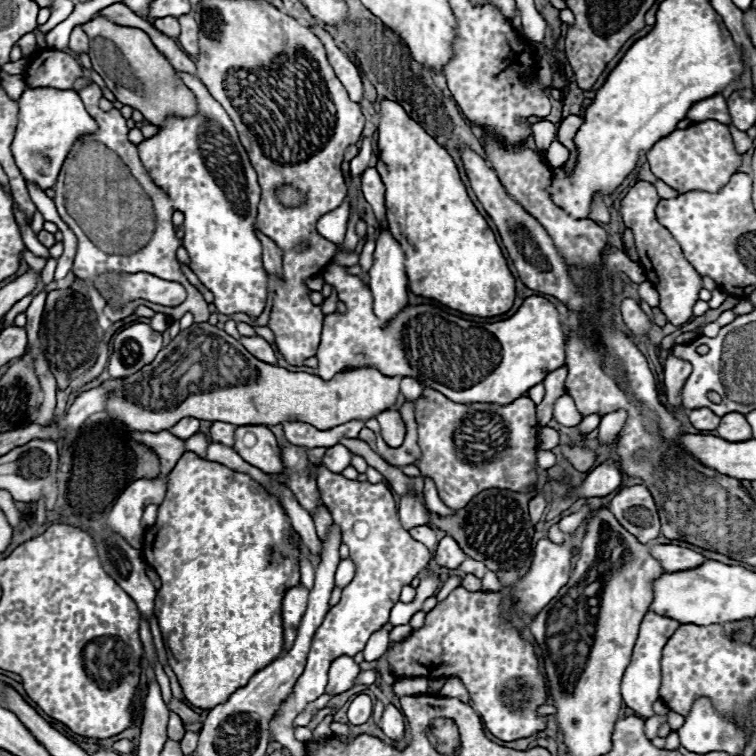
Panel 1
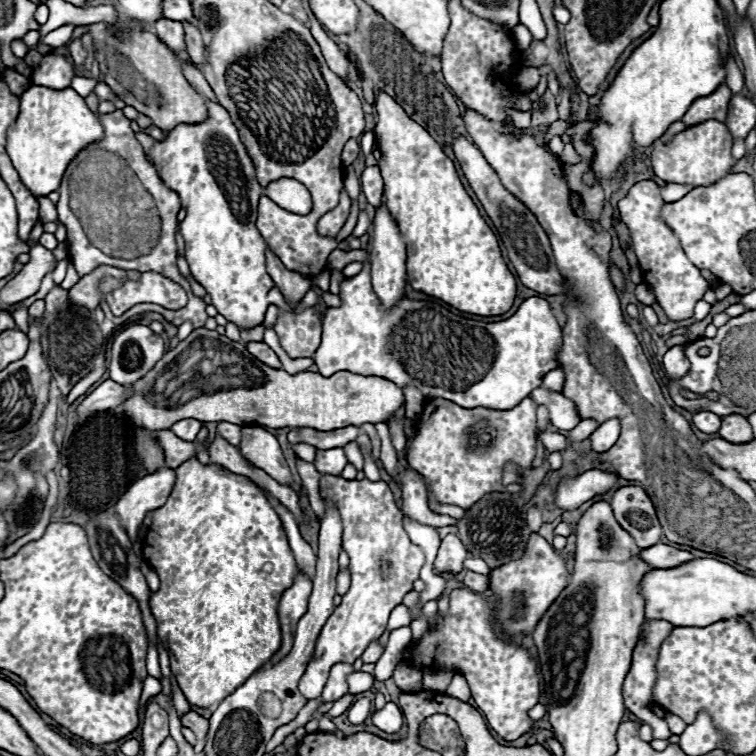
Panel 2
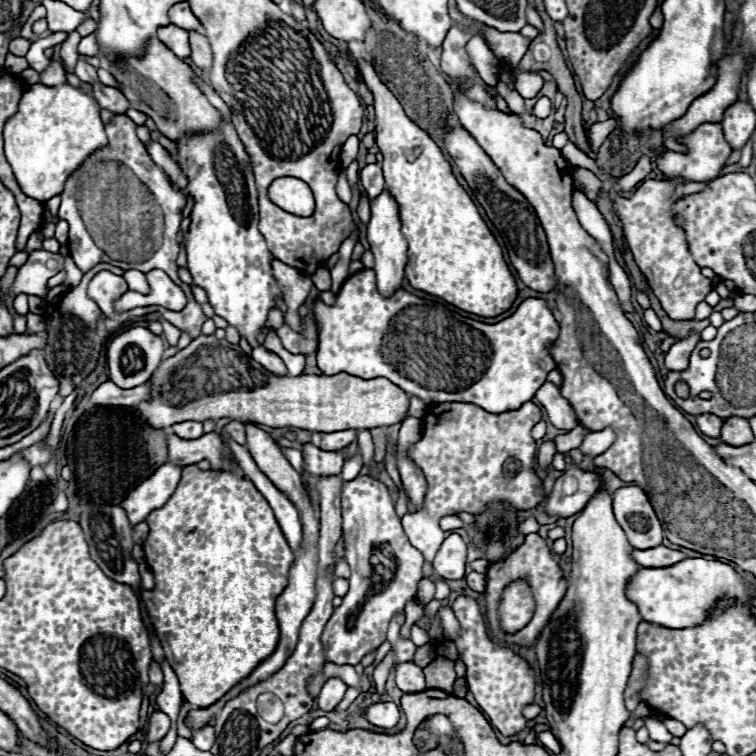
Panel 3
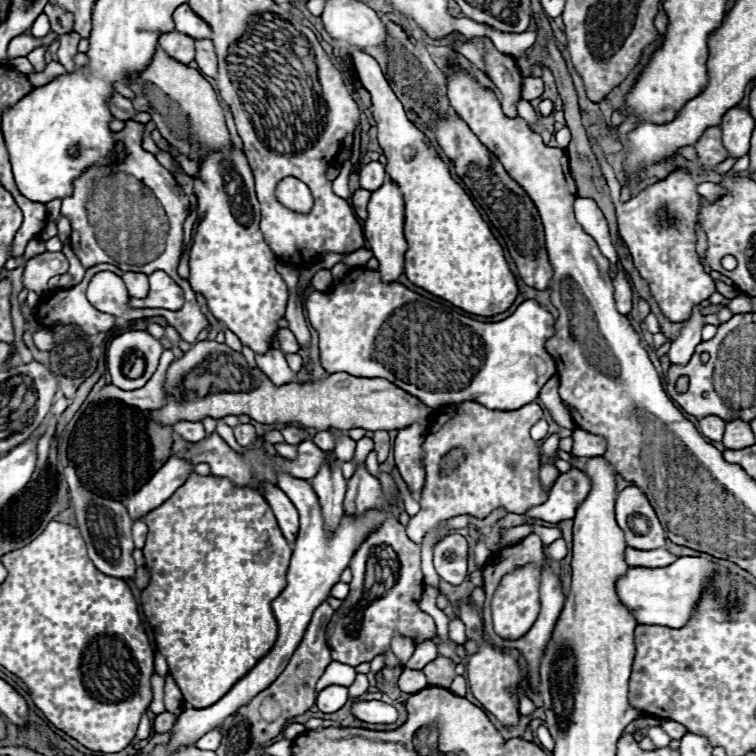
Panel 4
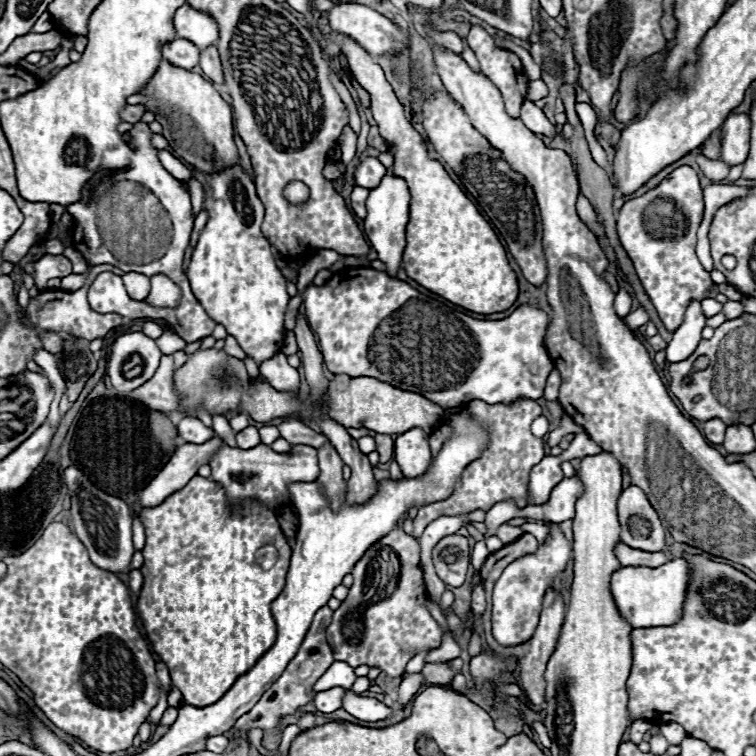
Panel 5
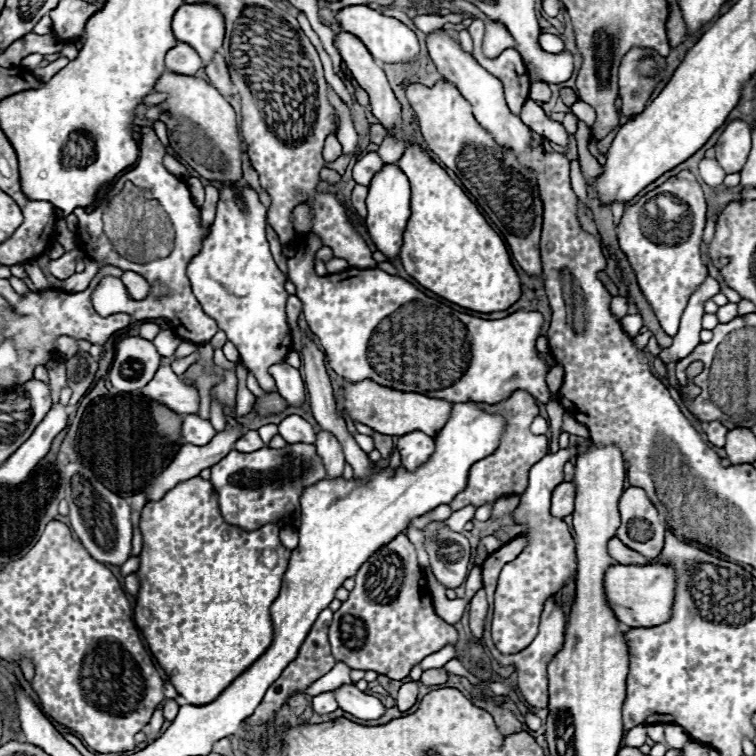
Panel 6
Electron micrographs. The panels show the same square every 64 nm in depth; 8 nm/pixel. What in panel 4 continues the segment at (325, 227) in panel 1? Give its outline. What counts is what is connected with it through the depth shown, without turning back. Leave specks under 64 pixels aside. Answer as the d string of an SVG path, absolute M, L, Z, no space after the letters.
M350 158L342 164L338 178L332 182L334 193L338 194L338 196L342 196L344 200L350 198L350 190L348 190L348 174L350 174Z

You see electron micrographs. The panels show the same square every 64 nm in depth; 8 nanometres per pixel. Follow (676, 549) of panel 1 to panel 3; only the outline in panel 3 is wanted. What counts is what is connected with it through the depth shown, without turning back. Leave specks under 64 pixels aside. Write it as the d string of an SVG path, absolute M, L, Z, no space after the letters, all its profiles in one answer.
M662 544L656 548L648 548L648 550L634 550L632 556L644 568L666 568L666 566L672 566L672 564L688 558L686 554L682 554L678 550L670 550Z

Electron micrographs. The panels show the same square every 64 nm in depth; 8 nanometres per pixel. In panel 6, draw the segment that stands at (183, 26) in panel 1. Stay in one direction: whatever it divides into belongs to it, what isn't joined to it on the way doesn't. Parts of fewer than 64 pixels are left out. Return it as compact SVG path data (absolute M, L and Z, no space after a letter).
M214 54L214 58L206 64L206 74L208 74L212 86L218 88L220 94L224 94L224 96L232 96L234 94L226 62L224 62L224 58L220 54Z

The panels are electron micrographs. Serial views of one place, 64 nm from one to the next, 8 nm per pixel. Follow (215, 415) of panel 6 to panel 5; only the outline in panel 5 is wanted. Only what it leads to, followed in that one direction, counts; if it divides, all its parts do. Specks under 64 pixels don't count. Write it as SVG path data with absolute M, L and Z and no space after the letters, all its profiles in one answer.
M214 416L214 434L220 436L222 440L226 440L228 446L236 446L236 440L234 440L234 430L230 428L226 416Z

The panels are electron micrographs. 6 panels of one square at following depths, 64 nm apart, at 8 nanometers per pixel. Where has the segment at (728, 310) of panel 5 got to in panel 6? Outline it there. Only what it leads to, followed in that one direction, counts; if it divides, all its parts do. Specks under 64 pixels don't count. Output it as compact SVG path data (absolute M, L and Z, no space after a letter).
M728 302L728 304L720 306L720 310L716 312L716 316L718 316L718 320L720 320L722 324L724 324L724 322L730 322L732 318L736 318L736 316L738 316L738 304Z

